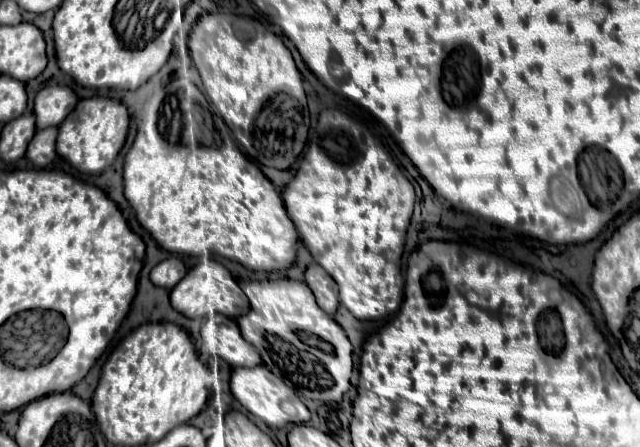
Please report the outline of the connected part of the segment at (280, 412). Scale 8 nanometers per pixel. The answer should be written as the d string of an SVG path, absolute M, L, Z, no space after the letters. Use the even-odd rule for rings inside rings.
M265 365L257 367L233 367L231 371L231 391L241 401L245 409L249 409L255 417L263 419L267 425L283 427L287 423L305 423L311 413L303 405L303 401L295 395L291 387L287 387L277 375L273 375Z

